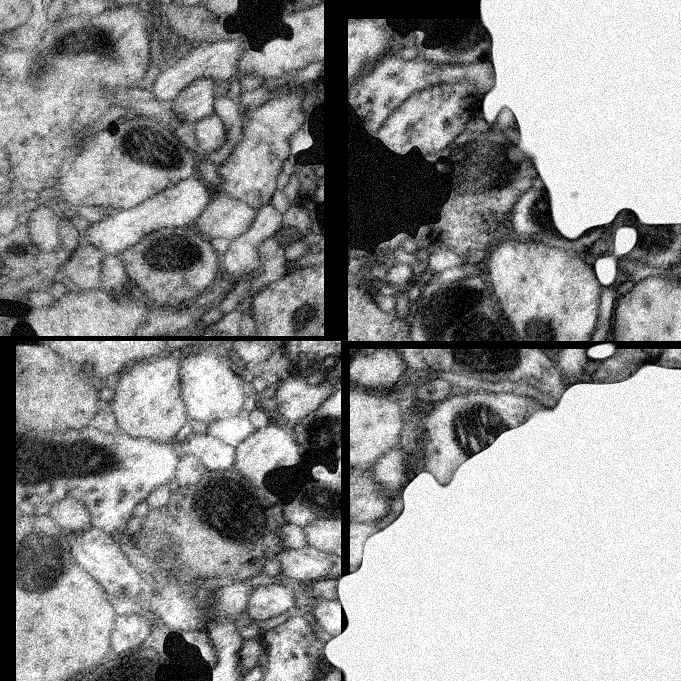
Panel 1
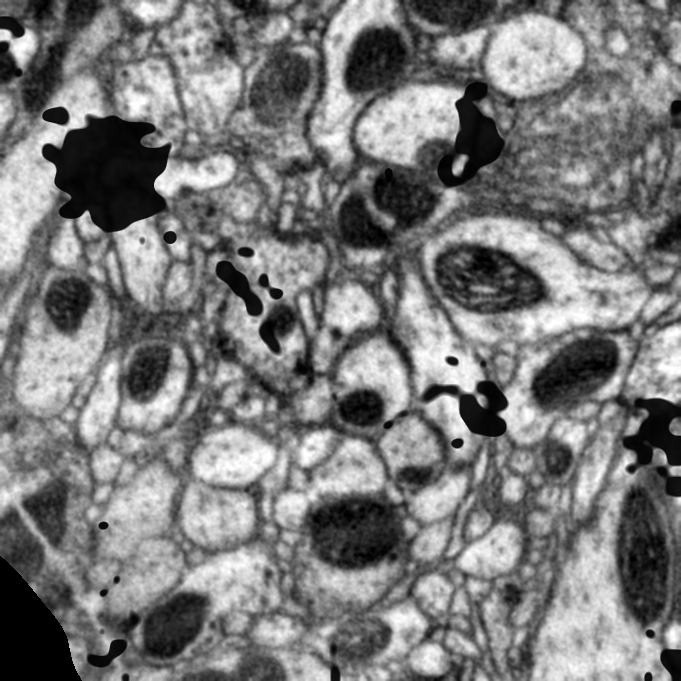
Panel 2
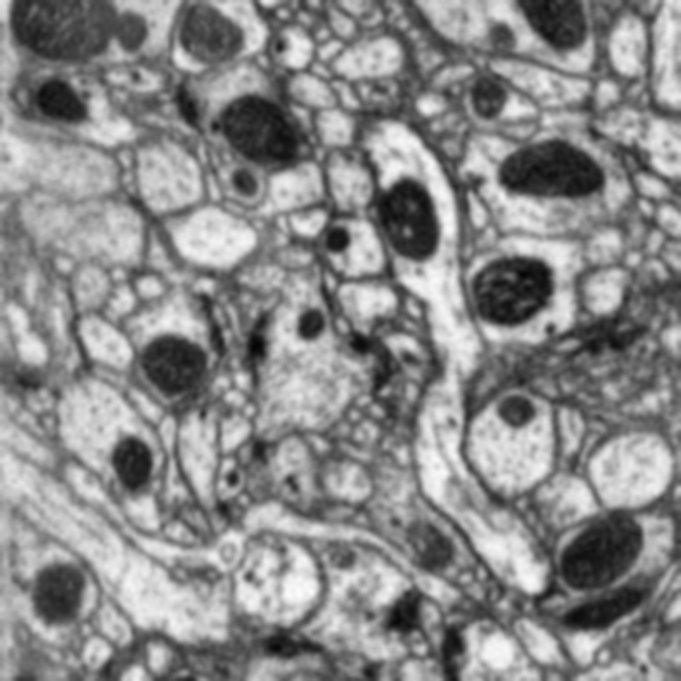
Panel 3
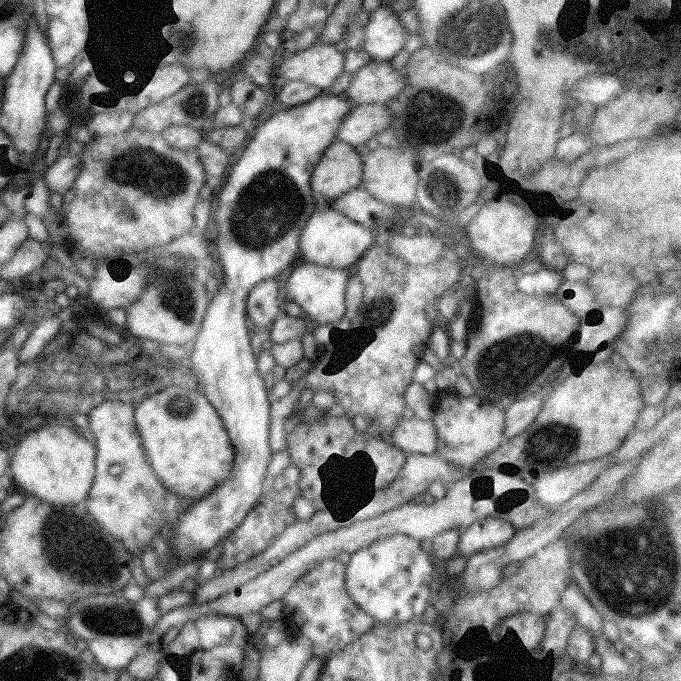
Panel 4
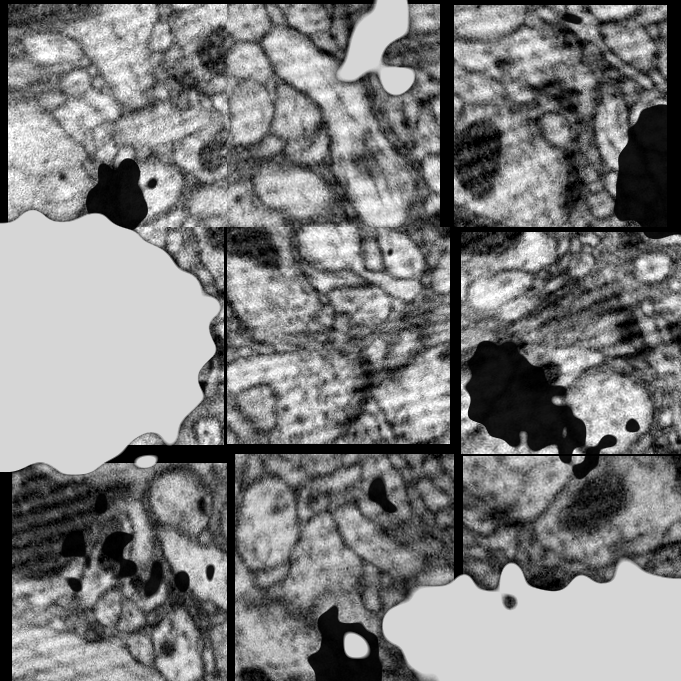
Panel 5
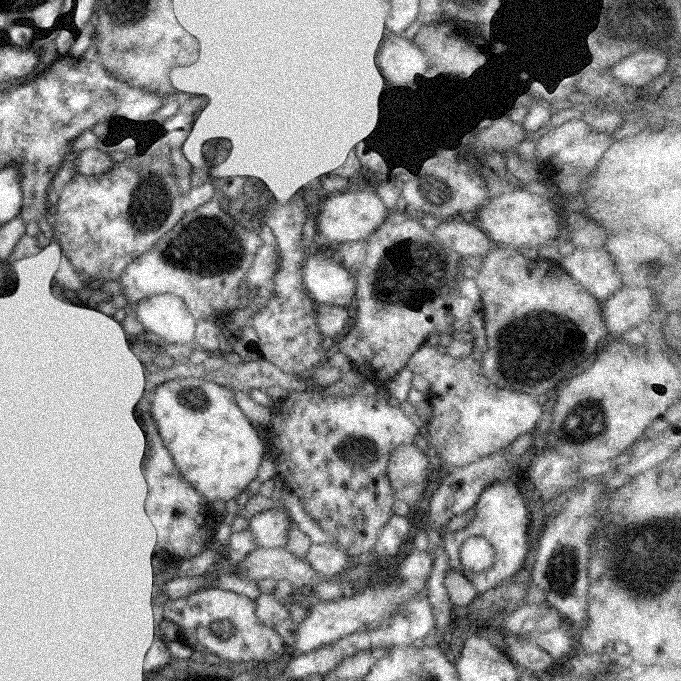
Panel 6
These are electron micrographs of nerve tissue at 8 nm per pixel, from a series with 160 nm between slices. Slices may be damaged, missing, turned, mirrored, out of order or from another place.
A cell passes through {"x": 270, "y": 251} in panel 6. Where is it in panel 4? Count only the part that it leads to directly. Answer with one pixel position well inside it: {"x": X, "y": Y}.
{"x": 264, "y": 307}

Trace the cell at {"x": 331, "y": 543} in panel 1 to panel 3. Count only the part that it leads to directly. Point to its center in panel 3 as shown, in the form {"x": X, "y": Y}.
{"x": 333, "y": 129}

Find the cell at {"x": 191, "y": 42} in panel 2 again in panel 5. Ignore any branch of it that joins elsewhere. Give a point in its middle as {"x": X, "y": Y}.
{"x": 319, "y": 562}

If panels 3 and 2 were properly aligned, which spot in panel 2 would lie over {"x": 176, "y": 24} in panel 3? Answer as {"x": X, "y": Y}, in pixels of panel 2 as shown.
{"x": 321, "y": 669}

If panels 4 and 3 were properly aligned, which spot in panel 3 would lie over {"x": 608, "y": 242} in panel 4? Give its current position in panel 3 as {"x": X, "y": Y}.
{"x": 83, "y": 228}

